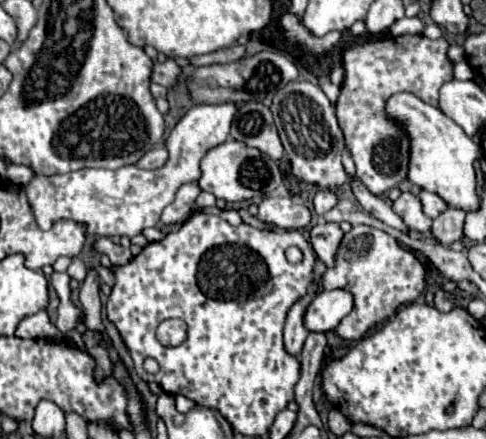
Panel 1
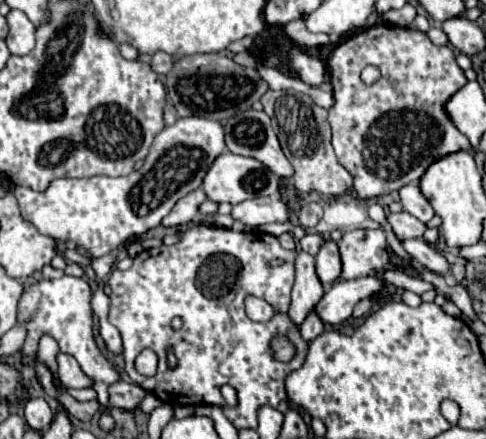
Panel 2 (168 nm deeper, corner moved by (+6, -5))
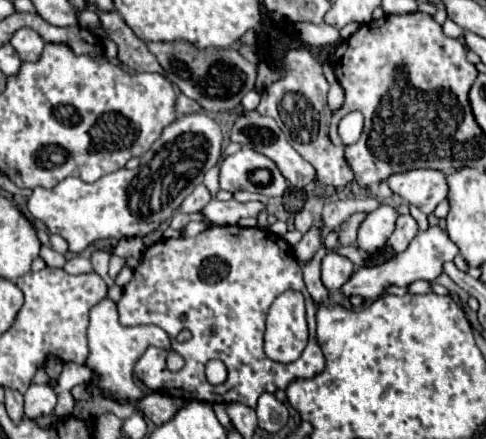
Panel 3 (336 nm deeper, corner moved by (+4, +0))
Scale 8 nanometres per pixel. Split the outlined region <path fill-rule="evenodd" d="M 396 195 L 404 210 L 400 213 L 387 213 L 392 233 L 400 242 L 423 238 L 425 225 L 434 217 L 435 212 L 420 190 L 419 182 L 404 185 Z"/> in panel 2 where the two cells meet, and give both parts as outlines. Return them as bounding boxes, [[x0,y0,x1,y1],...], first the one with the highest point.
[[396,182,434,225],[387,210,425,242]]

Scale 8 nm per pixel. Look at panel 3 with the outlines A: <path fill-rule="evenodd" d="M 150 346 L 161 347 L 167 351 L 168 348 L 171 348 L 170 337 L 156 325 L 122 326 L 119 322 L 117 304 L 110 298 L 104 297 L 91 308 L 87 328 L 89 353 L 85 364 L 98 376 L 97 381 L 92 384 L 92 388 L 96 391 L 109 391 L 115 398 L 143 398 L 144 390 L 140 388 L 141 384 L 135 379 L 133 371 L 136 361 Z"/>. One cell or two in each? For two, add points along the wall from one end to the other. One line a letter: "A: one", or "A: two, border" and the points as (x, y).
A: one

